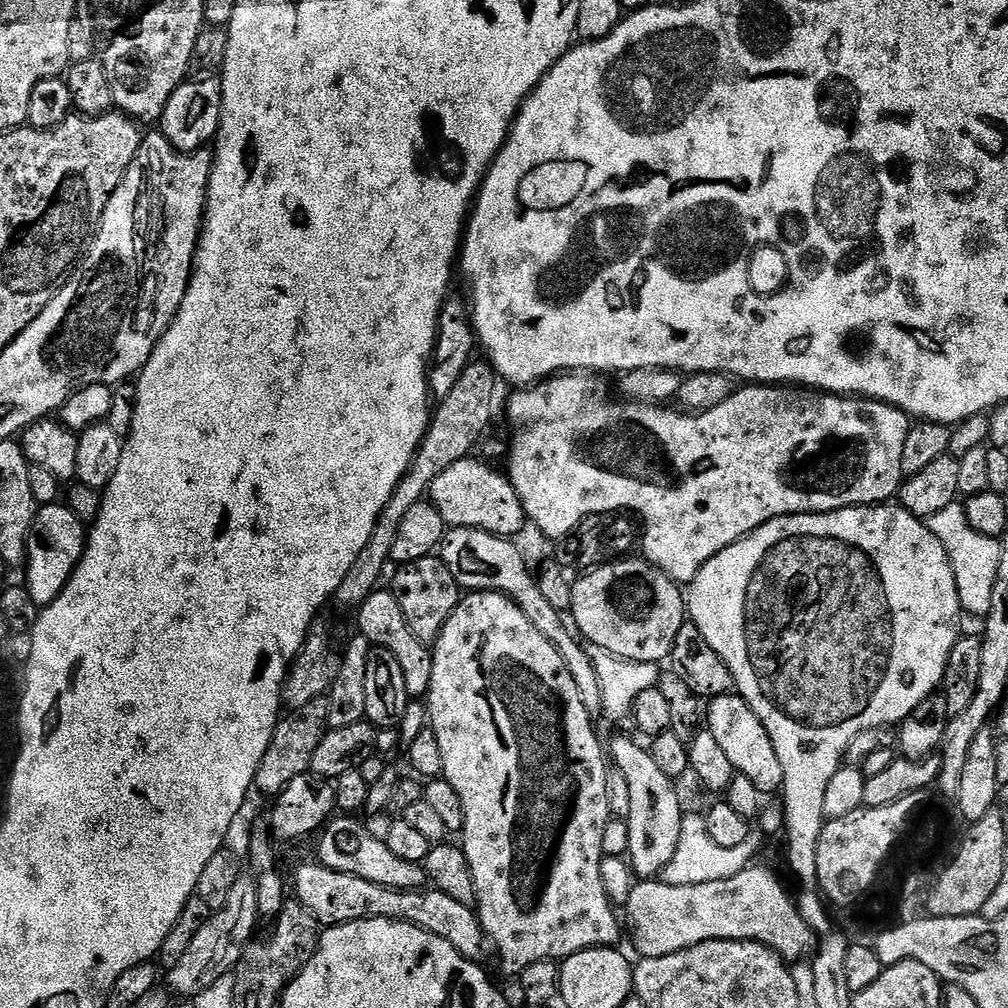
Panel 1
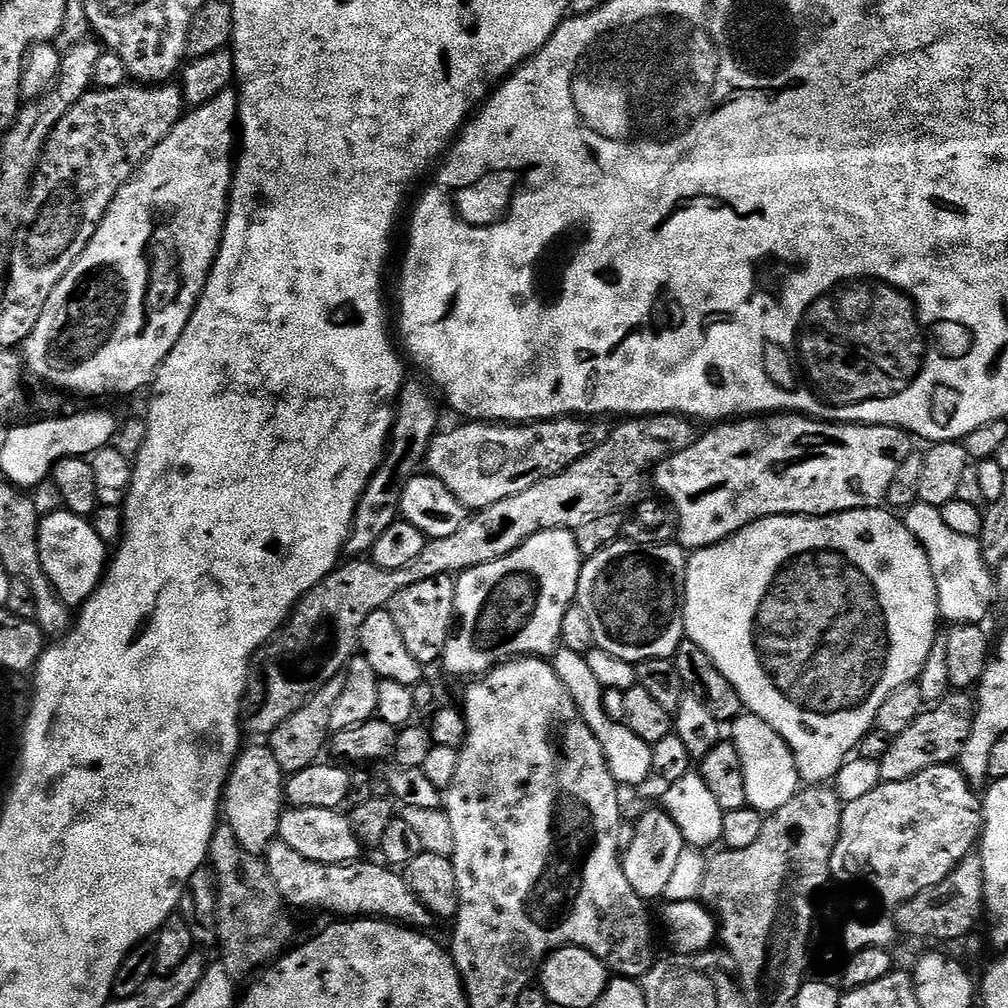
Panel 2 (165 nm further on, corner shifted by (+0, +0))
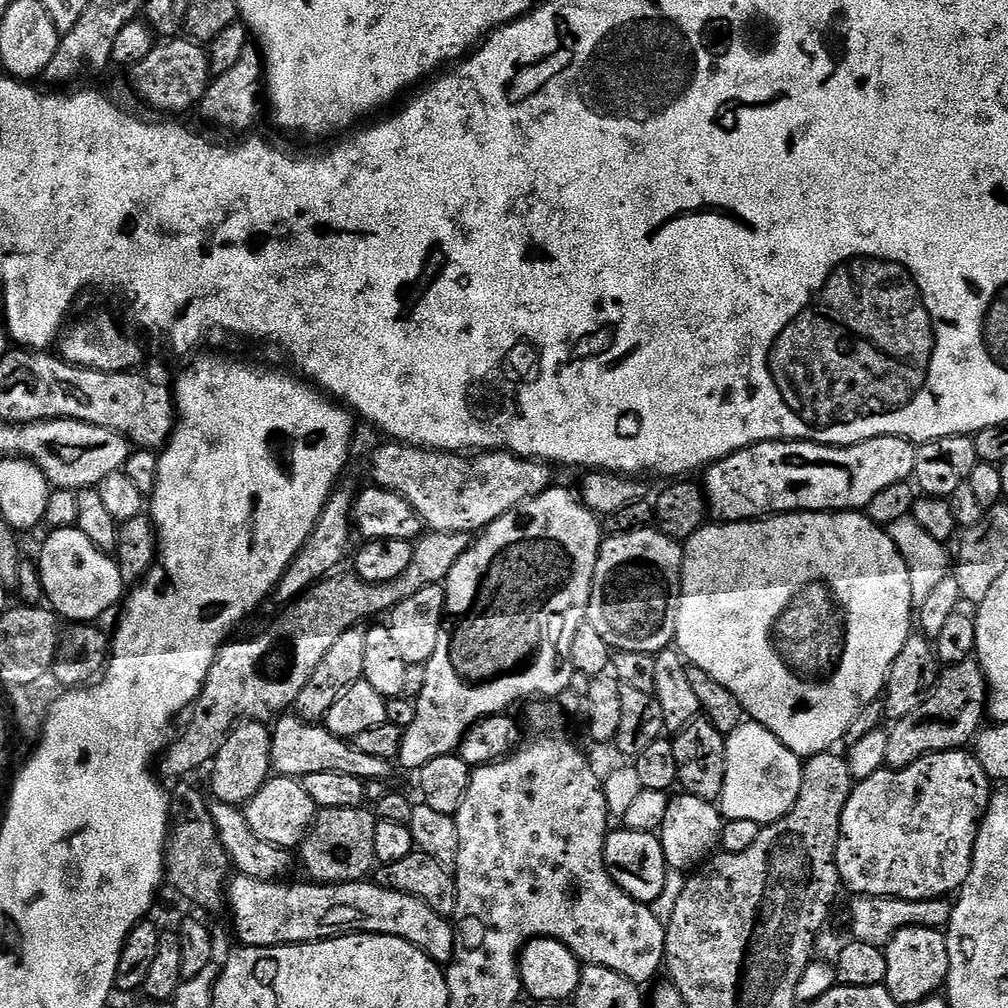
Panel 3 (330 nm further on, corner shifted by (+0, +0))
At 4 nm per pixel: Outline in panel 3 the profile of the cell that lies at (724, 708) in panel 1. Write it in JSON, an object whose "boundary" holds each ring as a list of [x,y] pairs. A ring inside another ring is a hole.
{"boundary":[[[746,722],[738,730],[727,733],[726,778],[718,801],[725,821],[747,818],[760,825],[783,818],[794,806],[798,790],[802,790],[804,765],[770,729],[755,722]]]}

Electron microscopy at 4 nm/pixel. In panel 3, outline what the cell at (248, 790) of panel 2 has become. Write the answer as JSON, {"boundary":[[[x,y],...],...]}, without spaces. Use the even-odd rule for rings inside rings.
{"boundary":[[[239,721],[229,729],[210,764],[212,792],[222,804],[244,806],[273,775],[272,733],[261,721]]]}

